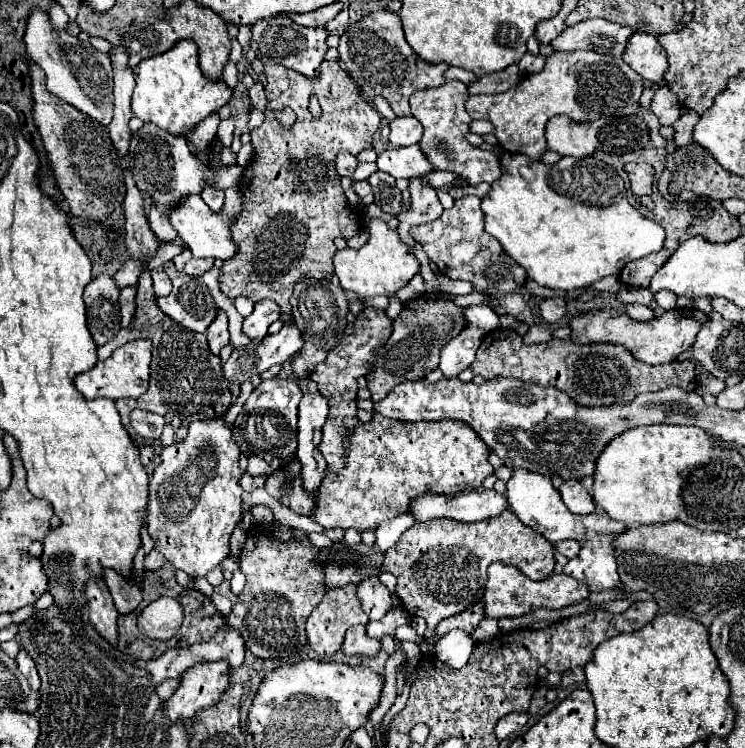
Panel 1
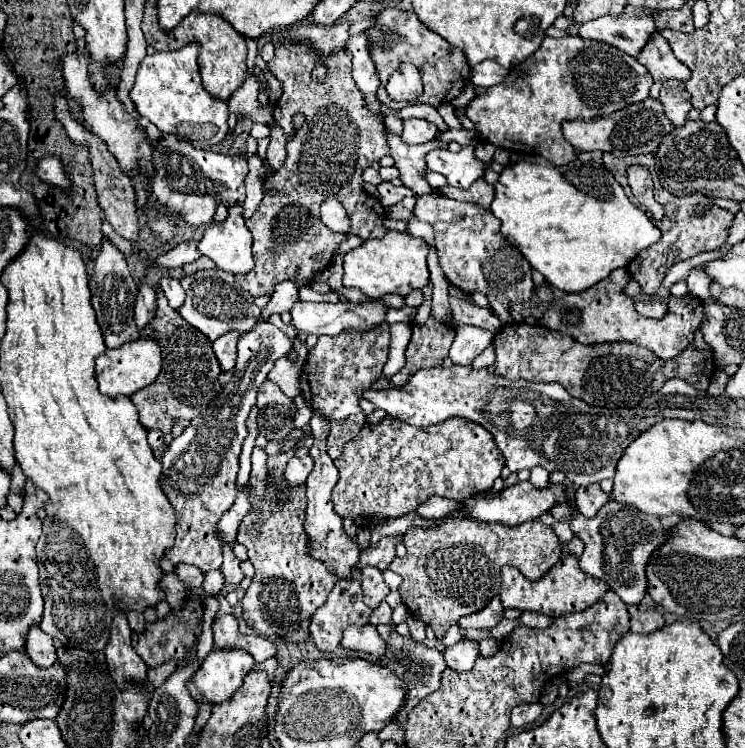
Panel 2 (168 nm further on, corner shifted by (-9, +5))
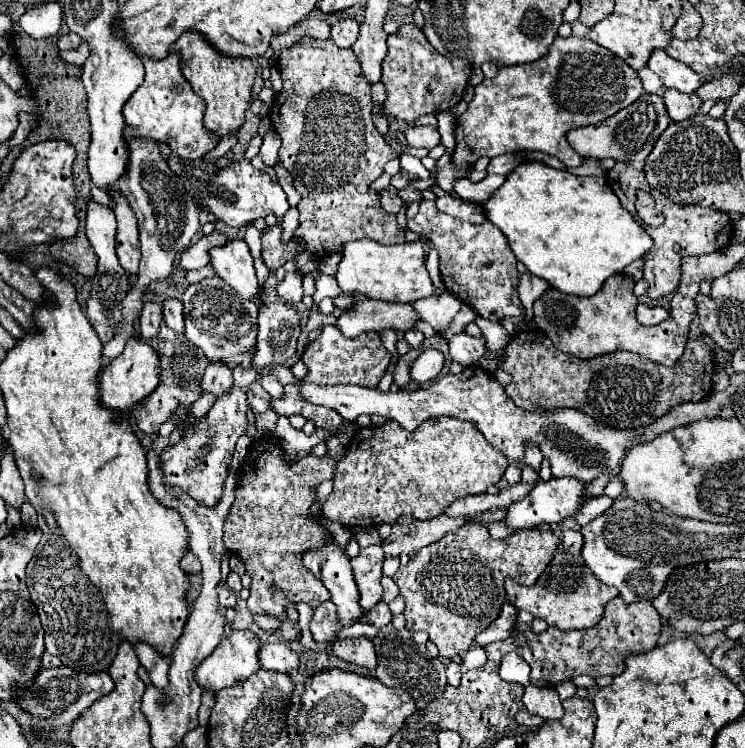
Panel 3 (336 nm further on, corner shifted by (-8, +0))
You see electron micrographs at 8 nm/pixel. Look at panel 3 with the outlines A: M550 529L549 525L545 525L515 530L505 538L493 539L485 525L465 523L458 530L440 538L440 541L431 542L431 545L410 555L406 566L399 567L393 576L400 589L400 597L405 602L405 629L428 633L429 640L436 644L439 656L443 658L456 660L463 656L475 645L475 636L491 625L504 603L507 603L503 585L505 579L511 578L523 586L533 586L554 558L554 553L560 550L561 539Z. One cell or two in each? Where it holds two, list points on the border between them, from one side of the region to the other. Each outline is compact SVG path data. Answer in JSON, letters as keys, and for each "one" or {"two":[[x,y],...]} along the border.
{"A":"one"}

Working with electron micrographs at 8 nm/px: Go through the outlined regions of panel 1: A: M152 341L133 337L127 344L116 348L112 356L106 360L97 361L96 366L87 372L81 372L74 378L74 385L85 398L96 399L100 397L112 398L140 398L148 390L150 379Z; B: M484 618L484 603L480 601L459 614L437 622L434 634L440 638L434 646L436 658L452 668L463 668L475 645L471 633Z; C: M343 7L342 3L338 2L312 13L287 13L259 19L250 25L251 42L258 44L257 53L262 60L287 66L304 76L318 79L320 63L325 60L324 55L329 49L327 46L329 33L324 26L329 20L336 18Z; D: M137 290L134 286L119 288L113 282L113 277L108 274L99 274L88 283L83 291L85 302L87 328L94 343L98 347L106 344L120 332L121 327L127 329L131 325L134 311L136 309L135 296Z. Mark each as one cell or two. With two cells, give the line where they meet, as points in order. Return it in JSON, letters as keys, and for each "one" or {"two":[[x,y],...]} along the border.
{"A":"one","B":{"two":[[470,634],[463,629],[454,628],[440,637]]},"C":{"two":[[286,15],[300,25],[323,27]]},"D":{"two":[[121,289],[117,297],[121,326]]}}

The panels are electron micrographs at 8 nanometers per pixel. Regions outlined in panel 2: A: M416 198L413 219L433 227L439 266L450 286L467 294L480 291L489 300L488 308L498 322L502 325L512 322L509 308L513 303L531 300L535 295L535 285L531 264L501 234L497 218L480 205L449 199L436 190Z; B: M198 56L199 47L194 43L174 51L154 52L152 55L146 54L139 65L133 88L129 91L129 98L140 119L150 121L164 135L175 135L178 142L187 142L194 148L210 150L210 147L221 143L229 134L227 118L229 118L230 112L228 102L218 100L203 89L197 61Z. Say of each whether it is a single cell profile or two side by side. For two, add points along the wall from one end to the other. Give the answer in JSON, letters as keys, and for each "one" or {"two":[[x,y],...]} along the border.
{"A":"one","B":"one"}

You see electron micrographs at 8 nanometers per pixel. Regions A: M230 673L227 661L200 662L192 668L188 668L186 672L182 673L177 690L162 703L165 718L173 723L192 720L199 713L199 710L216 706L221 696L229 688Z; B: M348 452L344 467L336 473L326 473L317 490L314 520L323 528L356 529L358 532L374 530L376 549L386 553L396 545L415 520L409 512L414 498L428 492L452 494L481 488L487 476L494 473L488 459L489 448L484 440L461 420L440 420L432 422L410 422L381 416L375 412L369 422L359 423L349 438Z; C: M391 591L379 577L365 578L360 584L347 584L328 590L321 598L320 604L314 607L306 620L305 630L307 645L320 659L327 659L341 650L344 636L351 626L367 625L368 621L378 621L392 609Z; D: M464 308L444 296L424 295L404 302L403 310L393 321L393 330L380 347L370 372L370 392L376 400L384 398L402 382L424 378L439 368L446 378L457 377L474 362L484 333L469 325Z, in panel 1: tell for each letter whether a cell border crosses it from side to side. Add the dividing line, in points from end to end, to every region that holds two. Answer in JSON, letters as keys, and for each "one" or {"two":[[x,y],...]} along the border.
{"A":"one","B":{"two":[[408,512],[390,517],[380,523],[375,528],[375,531]]},"C":{"two":[[357,585],[357,598],[361,603],[361,609],[369,620]]},"D":{"two":[[469,325],[466,325],[440,349],[439,367]]}}

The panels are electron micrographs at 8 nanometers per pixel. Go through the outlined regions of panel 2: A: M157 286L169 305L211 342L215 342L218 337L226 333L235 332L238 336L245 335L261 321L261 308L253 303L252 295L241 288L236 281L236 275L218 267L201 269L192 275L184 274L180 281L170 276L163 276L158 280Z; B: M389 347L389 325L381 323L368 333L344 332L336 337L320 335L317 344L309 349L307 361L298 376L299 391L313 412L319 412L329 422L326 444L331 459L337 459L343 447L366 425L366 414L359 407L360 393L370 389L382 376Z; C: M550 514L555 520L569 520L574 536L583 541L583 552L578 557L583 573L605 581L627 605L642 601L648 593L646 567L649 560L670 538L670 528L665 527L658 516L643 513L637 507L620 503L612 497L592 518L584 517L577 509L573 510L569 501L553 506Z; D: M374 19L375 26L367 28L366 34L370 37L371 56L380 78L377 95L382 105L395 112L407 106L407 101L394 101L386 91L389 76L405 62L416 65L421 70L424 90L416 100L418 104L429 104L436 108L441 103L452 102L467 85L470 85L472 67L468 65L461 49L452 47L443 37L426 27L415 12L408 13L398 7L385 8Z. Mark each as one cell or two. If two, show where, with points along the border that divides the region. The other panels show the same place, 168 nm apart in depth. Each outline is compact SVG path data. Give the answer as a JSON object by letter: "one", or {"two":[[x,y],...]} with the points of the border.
{"A":{"two":[[180,281],[185,298],[178,312]]},"B":"one","C":"one","D":"one"}

